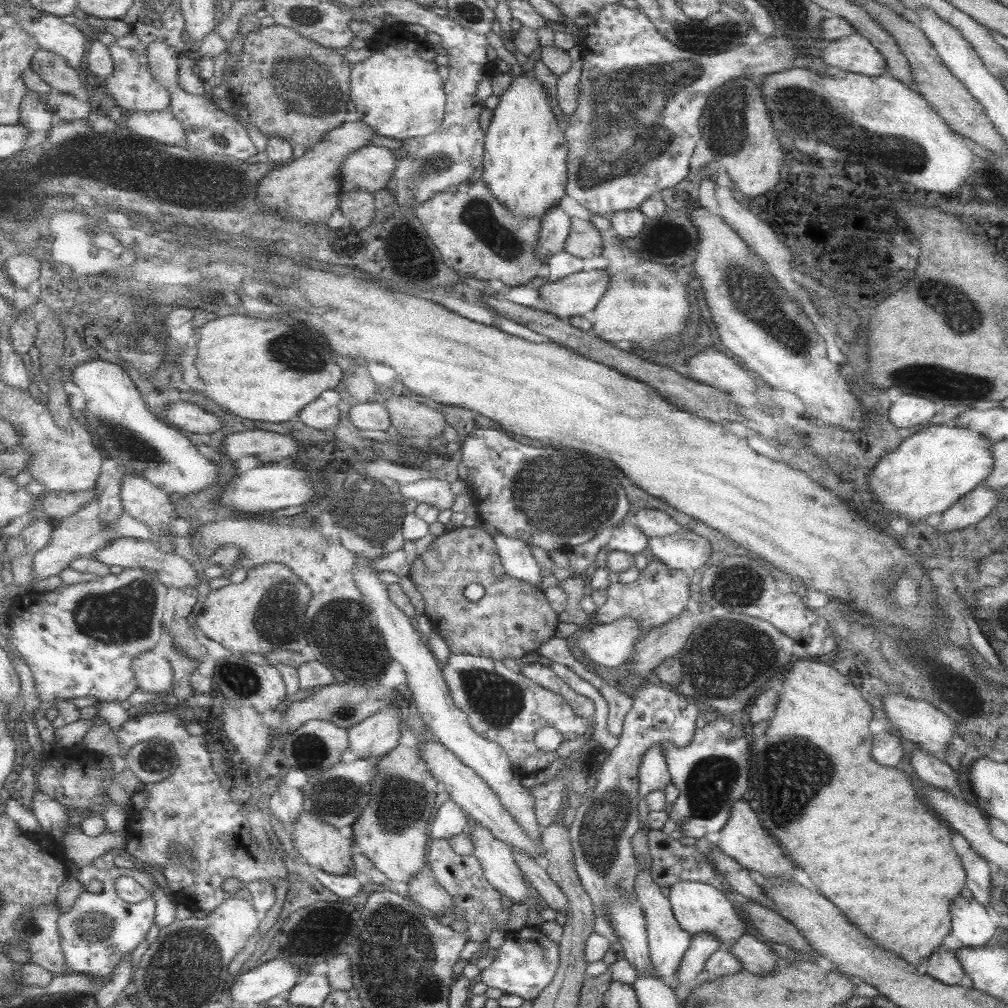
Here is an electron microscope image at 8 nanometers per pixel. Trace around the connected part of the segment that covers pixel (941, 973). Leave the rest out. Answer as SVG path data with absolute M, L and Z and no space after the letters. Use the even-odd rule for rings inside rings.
M939 946L939 950L935 950L927 958L927 972L925 974L947 984L947 986L967 984L965 982L965 970L961 968L957 956L945 946Z

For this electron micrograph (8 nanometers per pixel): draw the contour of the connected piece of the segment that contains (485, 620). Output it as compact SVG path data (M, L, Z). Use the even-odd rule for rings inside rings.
M483 526L455 528L453 532L439 536L431 544L431 548L417 558L409 576L417 584L419 592L425 596L425 604L427 604L425 614L433 620L435 630L443 636L451 654L473 654L473 656L493 658L499 662L503 658L511 658L519 662L523 658L531 658L533 652L537 652L541 646L551 642L555 638L557 624L561 622L561 614L551 606L547 592L541 592L537 586L529 582L507 576L503 558L499 558L495 536L491 536L491 532L487 532ZM469 584L481 584L485 588L485 596L477 602L467 600L465 588Z

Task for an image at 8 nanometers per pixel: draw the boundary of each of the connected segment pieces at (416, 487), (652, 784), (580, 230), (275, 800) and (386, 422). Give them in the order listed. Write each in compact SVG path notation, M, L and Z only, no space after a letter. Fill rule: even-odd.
M427 478L427 480L417 480L411 484L401 486L401 494L407 500L415 500L417 504L433 504L439 510L451 510L455 506L457 494L451 488L451 482L437 480L437 478Z
M665 744L653 746L647 756L643 756L641 772L639 772L639 794L641 798L651 796L655 790L665 790L669 782L673 782L669 762L665 756Z
M573 218L571 224L571 236L567 240L567 248L569 254L579 256L579 258L595 258L601 256L605 250L605 242L603 242L603 232L599 232L591 222L581 220L581 218Z
M281 782L277 792L273 792L271 796L269 812L273 812L277 820L281 820L289 830L293 830L293 824L305 812L305 800L307 796L303 788L289 788L285 782Z
M367 402L351 408L351 424L361 432L383 432L391 426L391 416L383 404Z

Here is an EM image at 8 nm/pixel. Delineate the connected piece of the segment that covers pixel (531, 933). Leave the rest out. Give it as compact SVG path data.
M527 930L521 932L505 932L505 944L499 948L497 960L479 974L479 980L487 984L487 988L499 988L503 994L521 996L525 1002L537 1000L543 990L547 990L555 976L559 974L561 966L561 952L553 940L547 940L541 930Z

